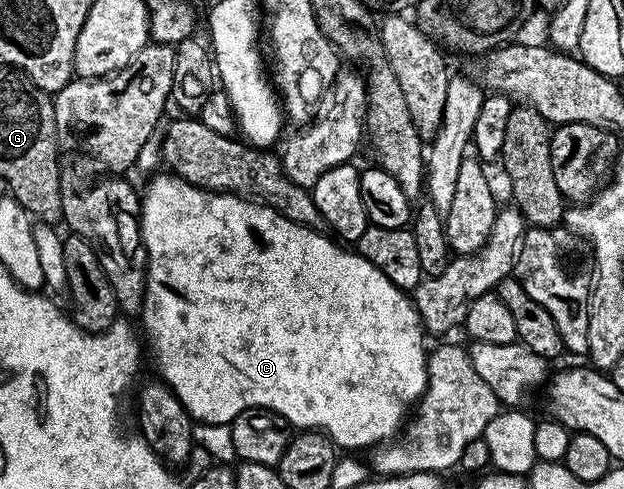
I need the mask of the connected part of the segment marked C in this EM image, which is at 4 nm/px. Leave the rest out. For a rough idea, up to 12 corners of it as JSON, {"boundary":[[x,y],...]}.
{"boundary":[[141,195],[141,322],[194,422],[336,448],[427,387],[408,292],[266,203]]}

